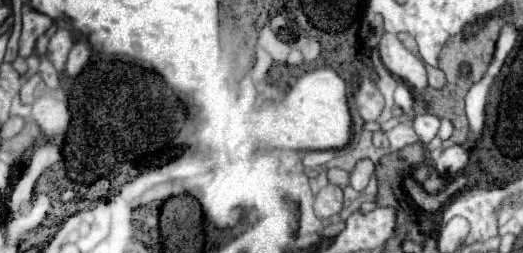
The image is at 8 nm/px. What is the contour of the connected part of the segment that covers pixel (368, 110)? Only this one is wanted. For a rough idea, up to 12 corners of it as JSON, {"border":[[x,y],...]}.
{"border":[[370,80],[354,96],[364,122],[378,120],[384,98]]}

